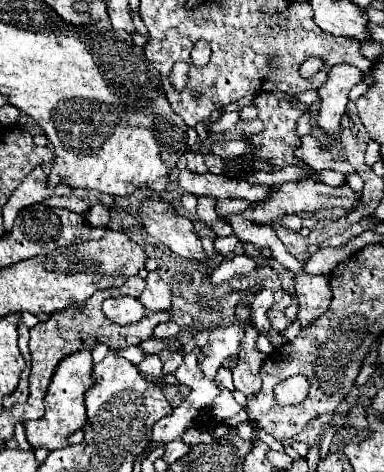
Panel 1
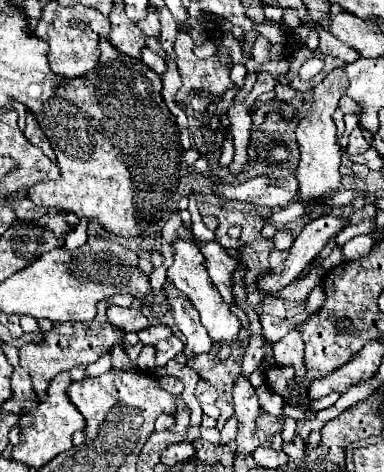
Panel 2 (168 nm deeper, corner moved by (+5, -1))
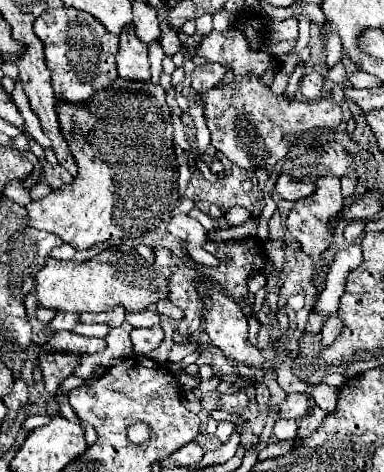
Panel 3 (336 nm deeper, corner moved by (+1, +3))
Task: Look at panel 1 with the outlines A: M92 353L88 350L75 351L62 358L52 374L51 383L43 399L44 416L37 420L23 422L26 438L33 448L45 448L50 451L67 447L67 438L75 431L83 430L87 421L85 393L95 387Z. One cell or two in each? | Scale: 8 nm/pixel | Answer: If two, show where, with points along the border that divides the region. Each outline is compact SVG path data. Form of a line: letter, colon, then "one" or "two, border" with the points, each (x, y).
A: one

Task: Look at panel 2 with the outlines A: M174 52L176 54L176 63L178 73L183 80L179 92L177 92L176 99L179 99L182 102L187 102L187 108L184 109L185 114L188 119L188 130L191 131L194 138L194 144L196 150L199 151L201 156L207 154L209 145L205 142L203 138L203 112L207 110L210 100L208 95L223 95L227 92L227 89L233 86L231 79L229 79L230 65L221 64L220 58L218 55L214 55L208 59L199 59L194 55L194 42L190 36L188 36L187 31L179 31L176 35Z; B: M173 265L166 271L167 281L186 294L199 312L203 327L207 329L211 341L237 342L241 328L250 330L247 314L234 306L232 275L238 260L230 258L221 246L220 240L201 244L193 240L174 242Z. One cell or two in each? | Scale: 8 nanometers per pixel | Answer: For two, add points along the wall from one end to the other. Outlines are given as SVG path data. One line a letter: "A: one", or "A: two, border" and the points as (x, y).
A: one
B: two, border (194, 241), (203, 258), (209, 279), (239, 318), (242, 327)

